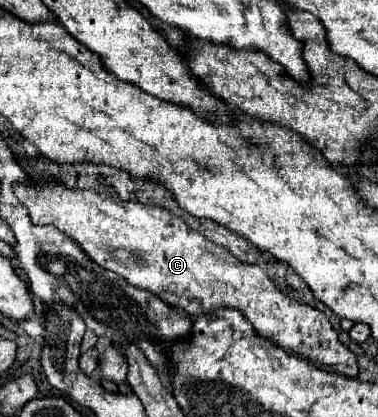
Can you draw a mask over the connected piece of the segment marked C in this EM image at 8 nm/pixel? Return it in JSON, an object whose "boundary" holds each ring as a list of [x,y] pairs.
{"boundary":[[[62,183],[26,187],[24,205],[32,223],[54,225],[76,241],[96,265],[114,271],[138,289],[154,293],[168,305],[174,303],[192,317],[216,307],[238,309],[260,335],[270,335],[287,353],[308,359],[322,369],[334,369],[348,377],[358,375],[356,355],[338,341],[338,333],[322,311],[292,301],[270,281],[260,265],[238,261],[226,247],[192,231],[168,209],[118,201],[96,191],[68,189]]]}

